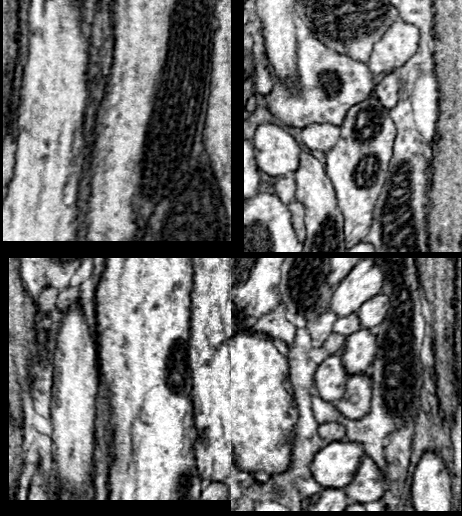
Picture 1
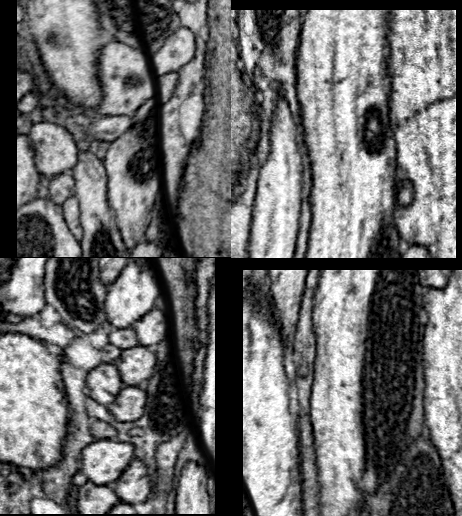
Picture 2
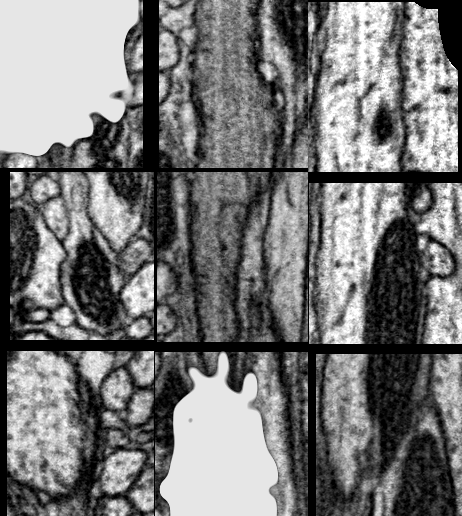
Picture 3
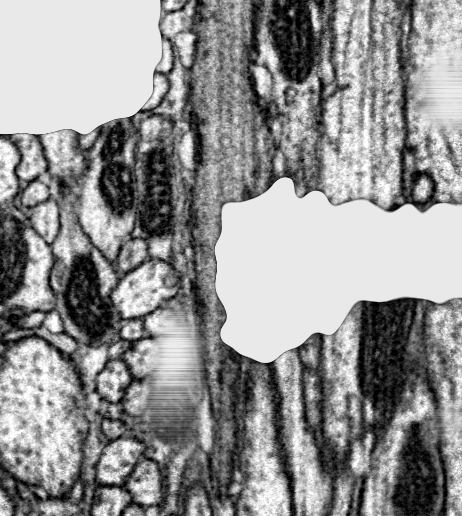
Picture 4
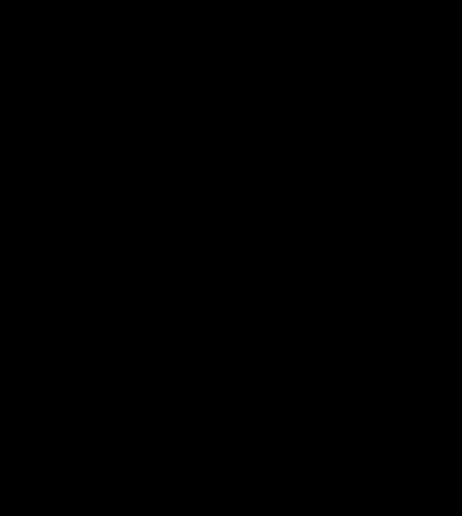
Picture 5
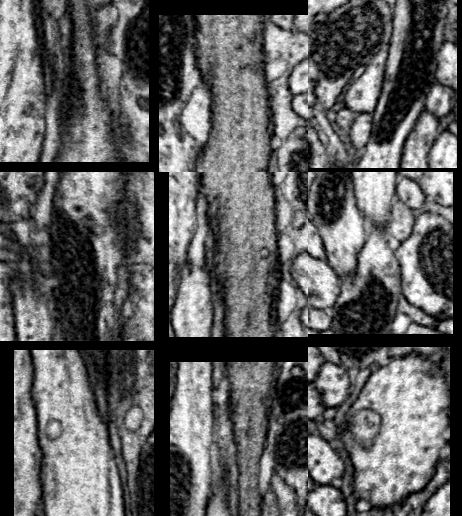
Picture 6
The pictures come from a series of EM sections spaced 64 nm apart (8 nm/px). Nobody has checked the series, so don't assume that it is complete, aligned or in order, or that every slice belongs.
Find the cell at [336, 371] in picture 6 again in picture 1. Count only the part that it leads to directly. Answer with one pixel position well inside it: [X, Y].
[330, 375]

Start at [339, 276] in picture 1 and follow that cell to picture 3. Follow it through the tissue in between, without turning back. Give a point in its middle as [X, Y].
[138, 253]

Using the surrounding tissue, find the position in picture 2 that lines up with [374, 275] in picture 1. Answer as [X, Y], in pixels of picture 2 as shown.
[141, 285]

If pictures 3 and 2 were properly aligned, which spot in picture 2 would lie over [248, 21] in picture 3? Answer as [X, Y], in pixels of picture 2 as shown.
[233, 33]

